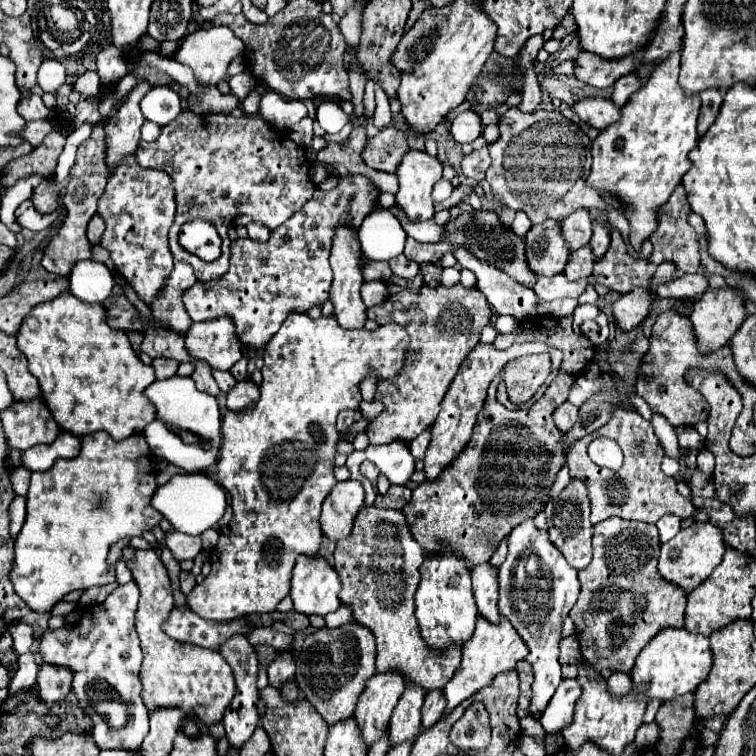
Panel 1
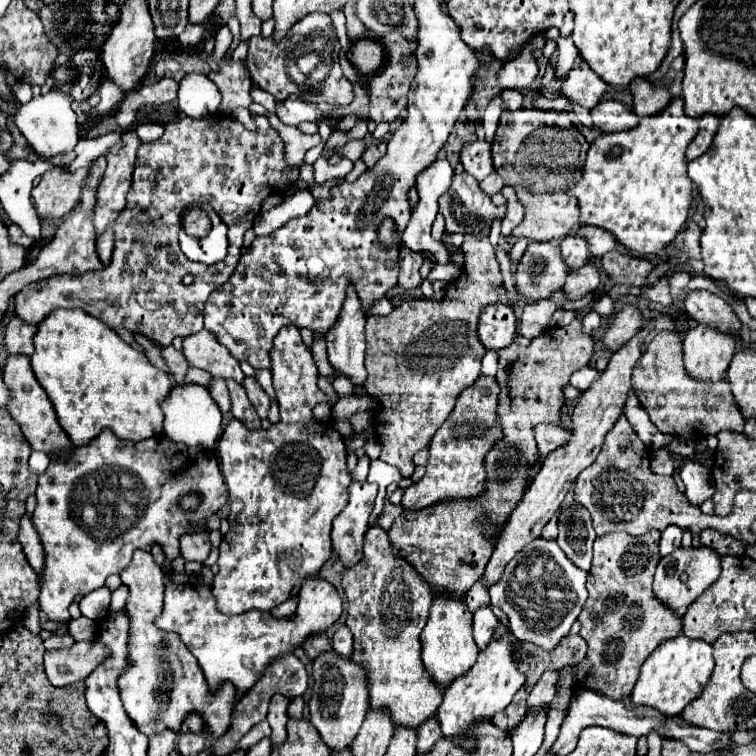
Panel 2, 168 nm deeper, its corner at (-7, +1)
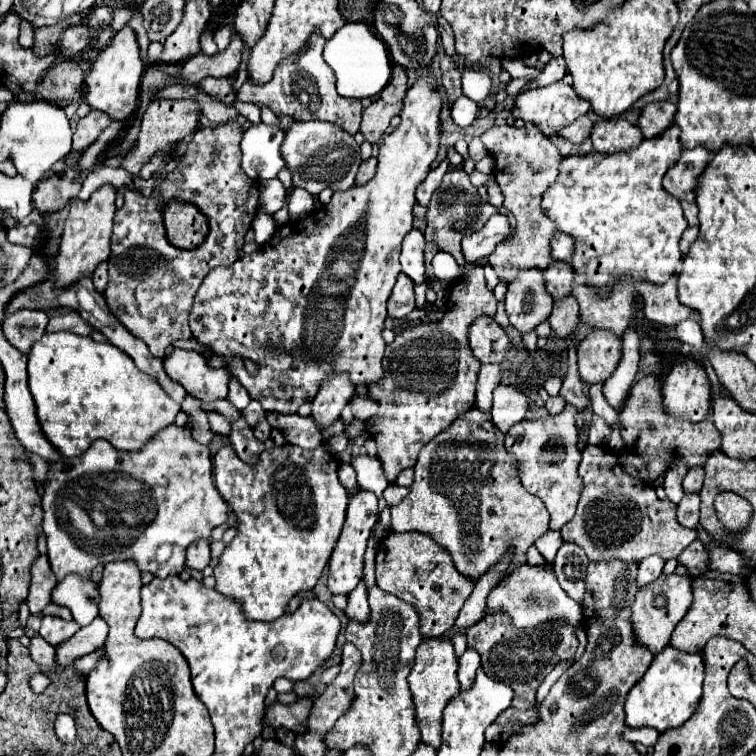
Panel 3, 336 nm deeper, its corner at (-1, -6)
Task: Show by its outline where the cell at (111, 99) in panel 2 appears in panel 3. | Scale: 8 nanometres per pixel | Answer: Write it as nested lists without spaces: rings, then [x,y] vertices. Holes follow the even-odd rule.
[[[90,111],[90,115],[80,119],[76,125],[76,131],[72,135],[72,151],[82,153],[86,147],[90,147],[98,139],[98,135],[110,123],[112,121],[108,119],[108,115],[100,115],[100,111]]]

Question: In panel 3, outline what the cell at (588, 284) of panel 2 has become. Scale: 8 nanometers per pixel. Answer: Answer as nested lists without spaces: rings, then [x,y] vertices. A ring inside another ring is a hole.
[[[572,295],[560,299],[560,303],[554,303],[552,315],[548,317],[552,335],[558,339],[570,339],[576,333],[576,327],[580,323],[578,319],[578,303]]]

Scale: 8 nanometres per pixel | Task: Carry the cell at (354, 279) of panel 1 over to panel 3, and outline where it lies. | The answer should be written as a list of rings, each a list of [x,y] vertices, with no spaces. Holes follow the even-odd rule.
[[[338,375],[324,379],[316,399],[312,401],[310,417],[314,419],[316,427],[328,429],[330,425],[334,425],[340,419],[342,409],[352,395],[354,395],[354,387],[352,383],[348,383],[348,377]]]

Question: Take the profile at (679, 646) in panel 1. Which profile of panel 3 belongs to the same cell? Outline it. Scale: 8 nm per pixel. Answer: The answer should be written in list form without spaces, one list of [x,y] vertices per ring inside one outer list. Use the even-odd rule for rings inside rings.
[[[668,645],[658,657],[652,659],[652,665],[644,673],[644,677],[630,689],[624,707],[626,727],[632,729],[652,727],[658,733],[664,733],[668,729],[684,725],[700,703],[702,679],[704,679],[702,657],[676,651],[674,647]]]

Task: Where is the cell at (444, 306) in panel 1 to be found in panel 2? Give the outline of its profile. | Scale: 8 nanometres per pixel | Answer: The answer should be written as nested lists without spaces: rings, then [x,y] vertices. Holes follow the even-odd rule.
[[[466,234],[461,246],[465,251],[464,273],[448,286],[442,300],[430,300],[430,298],[402,300],[402,304],[396,306],[388,316],[368,316],[366,322],[368,378],[364,382],[364,390],[382,400],[382,410],[374,418],[374,428],[378,434],[378,442],[382,446],[380,458],[400,468],[404,478],[412,476],[414,472],[412,456],[430,444],[434,432],[450,416],[462,388],[474,384],[474,380],[480,376],[480,360],[486,352],[484,344],[478,338],[478,320],[484,306],[498,302],[498,296],[494,296],[494,284],[500,284],[502,276],[494,254],[494,246],[490,244],[490,238],[486,234]],[[378,364],[398,364],[400,368],[386,370]],[[404,364],[414,364],[414,376],[412,368],[406,370]]]

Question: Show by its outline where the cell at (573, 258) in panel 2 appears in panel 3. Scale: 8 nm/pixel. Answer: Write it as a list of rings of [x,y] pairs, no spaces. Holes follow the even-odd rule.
[[[552,263],[548,271],[544,271],[544,281],[546,281],[546,291],[552,295],[554,301],[562,299],[564,295],[570,295],[572,289],[572,267],[566,263]]]

